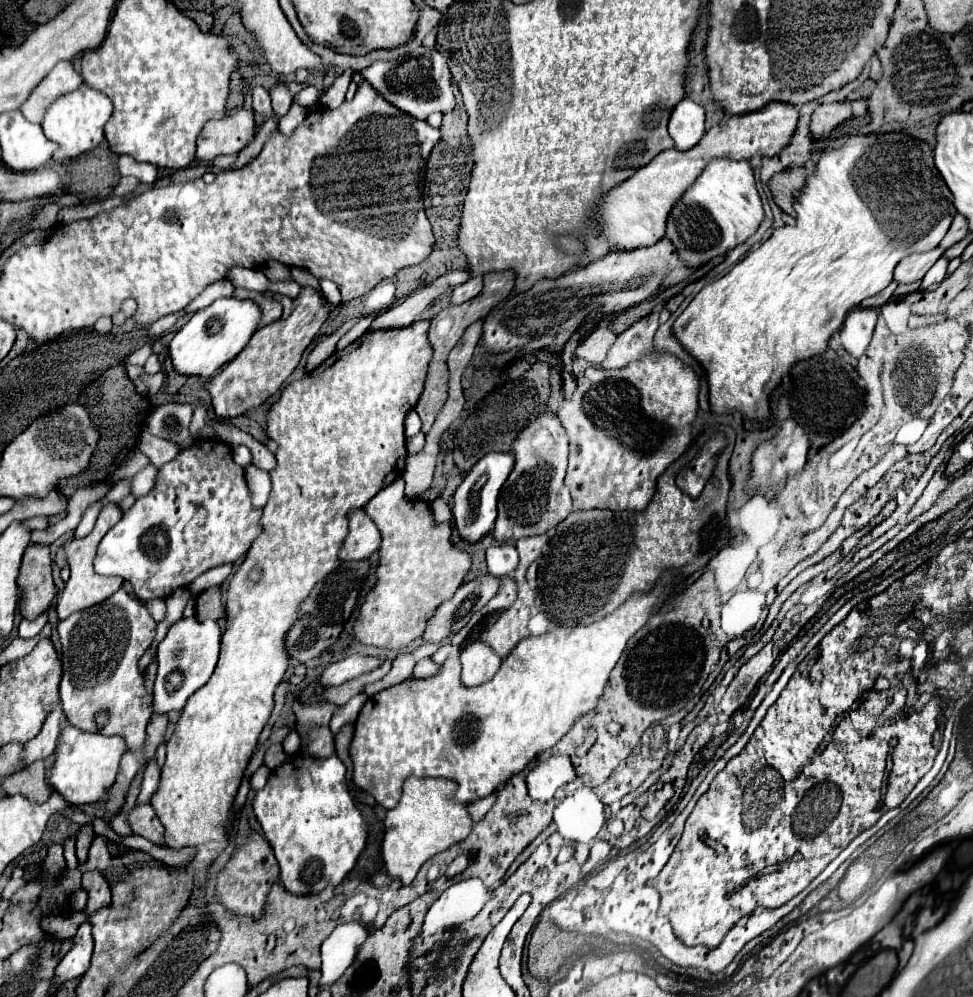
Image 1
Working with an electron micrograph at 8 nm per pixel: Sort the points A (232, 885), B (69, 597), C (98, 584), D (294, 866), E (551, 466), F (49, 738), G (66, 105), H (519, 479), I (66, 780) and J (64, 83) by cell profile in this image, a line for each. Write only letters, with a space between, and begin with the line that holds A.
A
B C
D
E H
F
G
I
J

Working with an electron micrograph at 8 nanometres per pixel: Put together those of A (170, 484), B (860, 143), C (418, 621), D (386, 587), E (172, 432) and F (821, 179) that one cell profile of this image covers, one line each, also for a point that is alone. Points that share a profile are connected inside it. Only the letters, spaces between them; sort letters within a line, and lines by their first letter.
A
B F
C D
E

